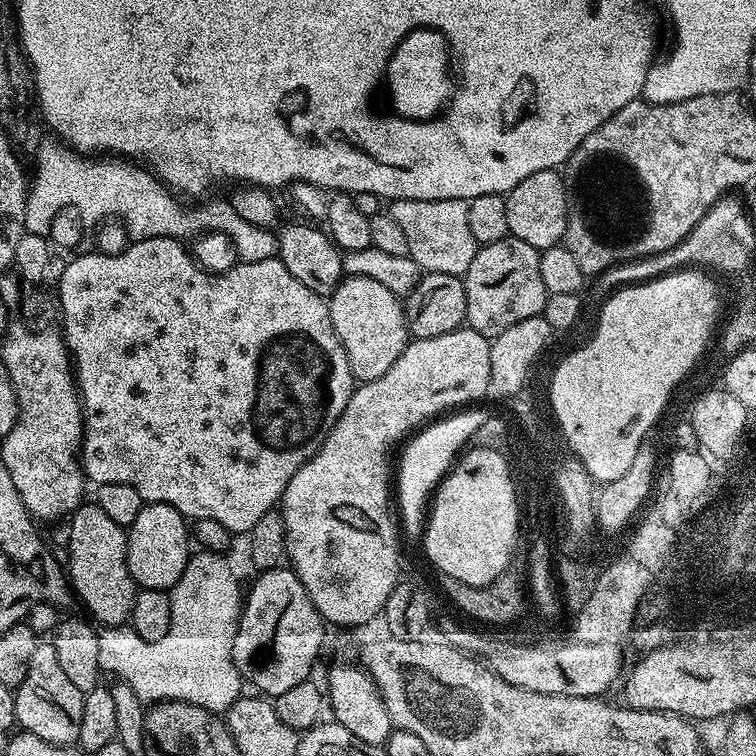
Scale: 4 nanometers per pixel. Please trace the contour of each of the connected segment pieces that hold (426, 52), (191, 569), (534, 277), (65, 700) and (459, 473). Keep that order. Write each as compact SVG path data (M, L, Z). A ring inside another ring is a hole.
M416 28L400 40L392 51L385 72L385 85L394 106L393 111L405 120L430 120L449 103L456 84L450 76L450 45L434 28Z
M196 550L186 562L186 570L182 570L182 578L170 589L172 613L170 614L170 630L158 642L146 642L138 638L131 626L104 626L98 632L98 662L105 673L108 672L119 683L130 686L134 694L145 702L162 700L181 700L200 706L208 712L227 713L232 704L242 695L242 677L232 661L232 647L236 624L240 621L242 607L242 588L236 581L230 565L218 552Z
M506 239L477 247L470 270L463 274L466 290L467 327L473 328L490 342L498 334L510 330L510 326L525 318L534 318L543 313L549 292L538 270L540 252L534 246L526 246L521 240Z
M37 643L30 657L30 670L26 670L26 678L22 678L15 694L16 722L23 731L51 744L72 746L77 743L78 729L82 726L84 693L74 686L74 682L70 682L69 676L62 670L52 643Z
M469 447L452 465L447 476L440 481L430 501L430 511L422 537L424 552L428 555L427 563L439 569L448 569L452 576L473 583L483 583L492 579L512 547L512 534L515 531L515 508L512 503L512 491L509 487L504 461L500 460L496 448Z

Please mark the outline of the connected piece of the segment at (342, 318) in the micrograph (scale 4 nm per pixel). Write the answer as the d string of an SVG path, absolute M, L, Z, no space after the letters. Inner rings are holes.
M345 275L327 301L330 322L348 355L353 381L382 378L410 342L410 320L406 312L404 316L401 297L390 294L374 278Z

